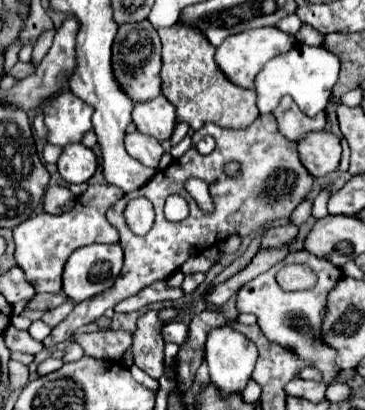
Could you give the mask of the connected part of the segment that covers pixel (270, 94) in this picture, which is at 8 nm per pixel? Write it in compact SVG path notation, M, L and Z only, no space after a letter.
M296 43L288 53L282 53L280 57L274 57L264 65L264 69L256 77L256 95L258 95L258 109L262 115L272 113L276 105L280 105L284 95L290 95L298 107L308 113L308 117L314 117L320 113L330 95L332 95L332 85L338 79L340 71L340 61L336 55L332 55L326 49L320 47L310 47L304 43Z

